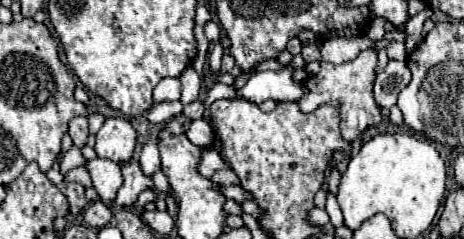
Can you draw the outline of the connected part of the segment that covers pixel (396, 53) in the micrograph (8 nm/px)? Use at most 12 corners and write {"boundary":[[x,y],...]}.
{"boundary":[[392,41],[386,47],[390,60],[405,61],[403,42]]}

